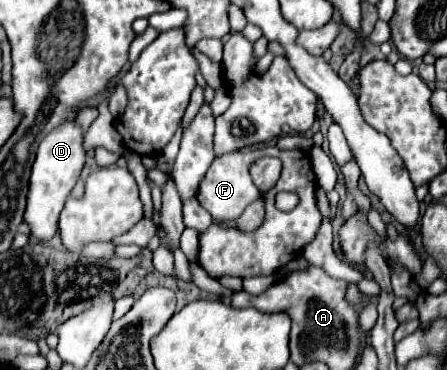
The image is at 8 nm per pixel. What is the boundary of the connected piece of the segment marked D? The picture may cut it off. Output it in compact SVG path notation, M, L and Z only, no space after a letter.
M65 120L65 124L59 124L41 140L37 158L31 168L29 196L27 196L27 210L25 210L25 222L31 226L31 238L49 240L55 234L61 208L67 196L71 194L71 190L75 188L83 166L85 166L83 130L75 120Z

